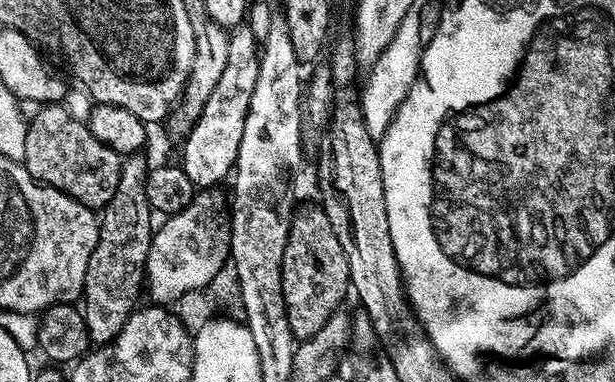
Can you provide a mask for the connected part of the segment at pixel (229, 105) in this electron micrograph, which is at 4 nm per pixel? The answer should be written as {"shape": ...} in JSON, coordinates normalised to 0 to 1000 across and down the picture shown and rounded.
{"shape":[[[400,63],[380,71],[372,89],[372,139],[366,181],[346,228],[345,246],[314,335],[296,364],[294,432],[301,461],[320,492],[350,492],[356,476],[371,474],[382,442],[385,398],[392,387],[392,356],[398,348],[398,304],[405,304],[405,262],[418,223],[418,178],[424,120]]]}

